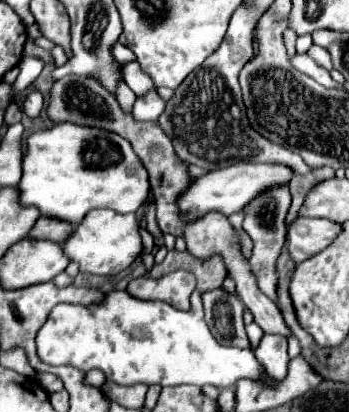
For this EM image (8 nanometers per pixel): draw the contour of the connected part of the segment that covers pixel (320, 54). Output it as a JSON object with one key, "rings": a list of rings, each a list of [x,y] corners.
{"rings":[[[313,45],[311,49],[309,49],[309,55],[321,65],[321,67],[325,67],[327,71],[331,71],[333,69],[333,65],[331,65],[331,57],[329,57],[329,53],[323,49],[323,47],[319,47],[319,45]]]}

